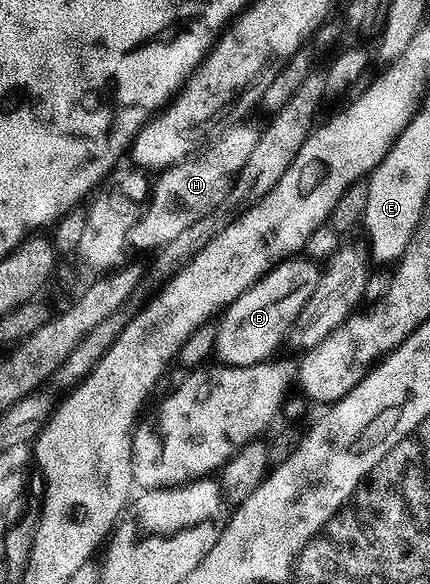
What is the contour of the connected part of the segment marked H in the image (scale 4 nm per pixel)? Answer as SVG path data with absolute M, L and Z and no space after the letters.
M247 124L232 125L198 155L170 165L156 176L159 178L154 178L149 200L139 221L130 231L129 244L132 250L158 251L171 239L176 238L185 227L192 226L203 215L209 215L229 195L238 173L245 167L259 139L260 130Z

